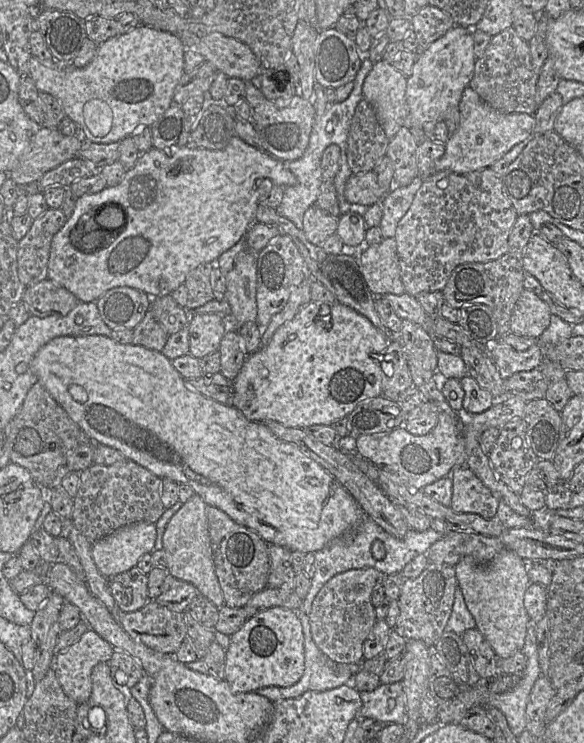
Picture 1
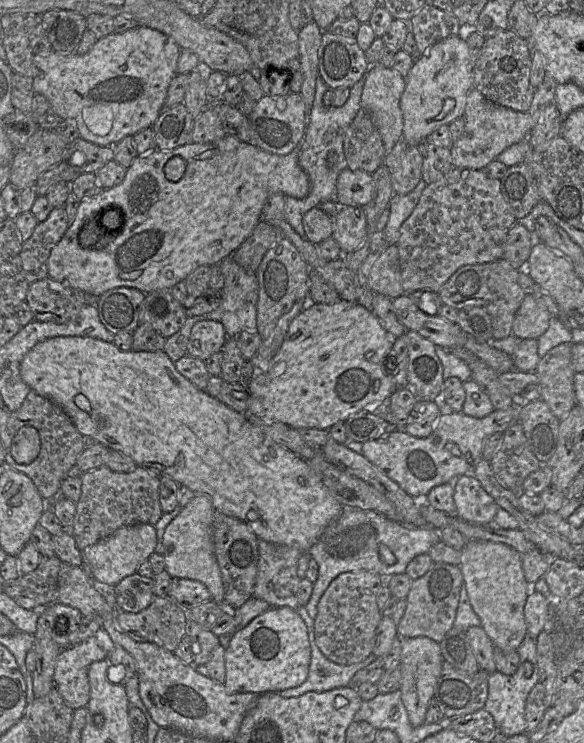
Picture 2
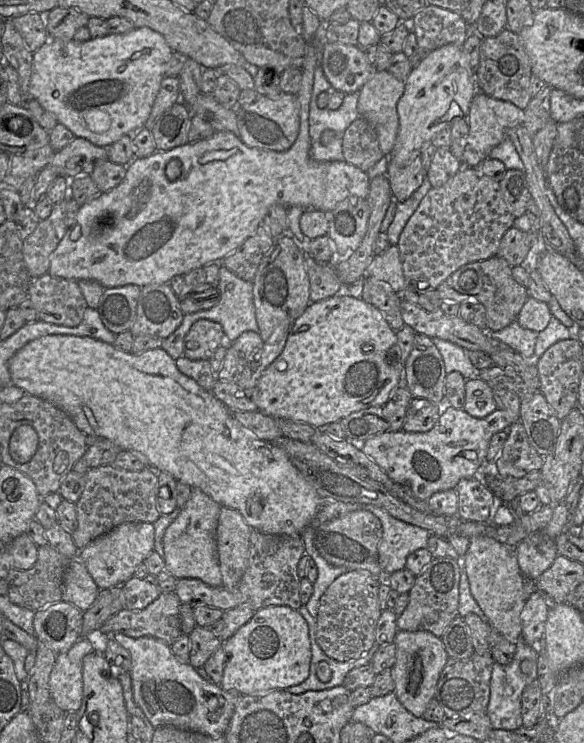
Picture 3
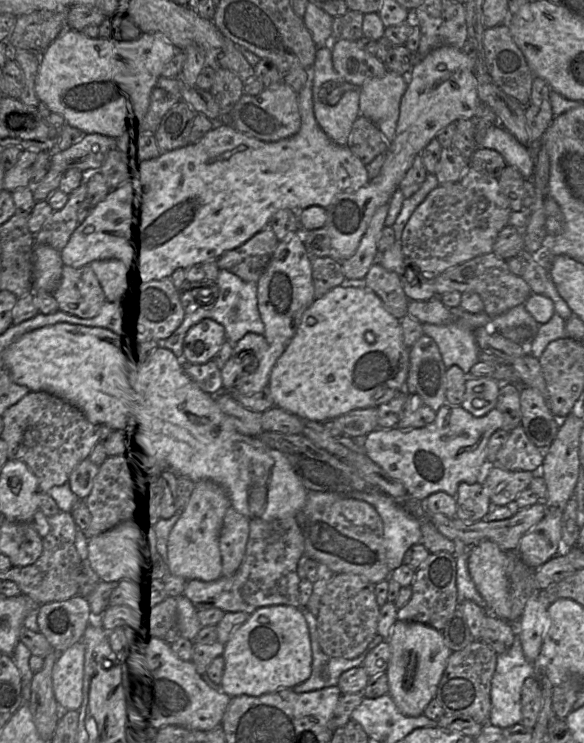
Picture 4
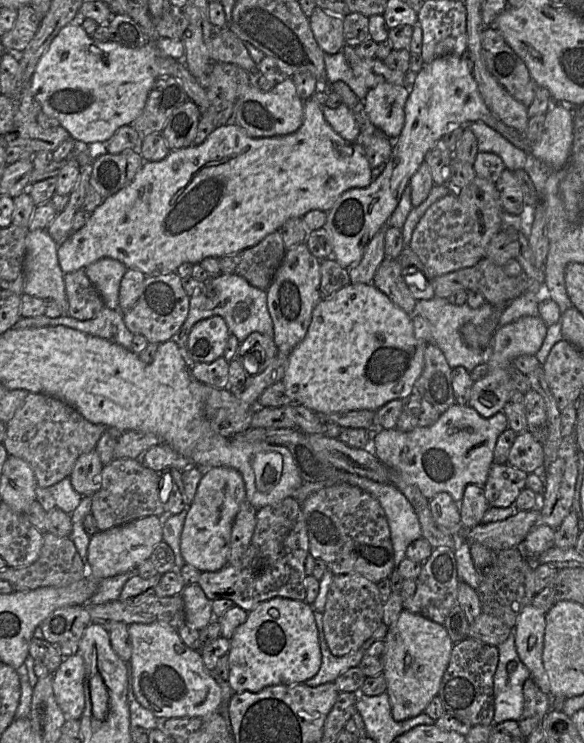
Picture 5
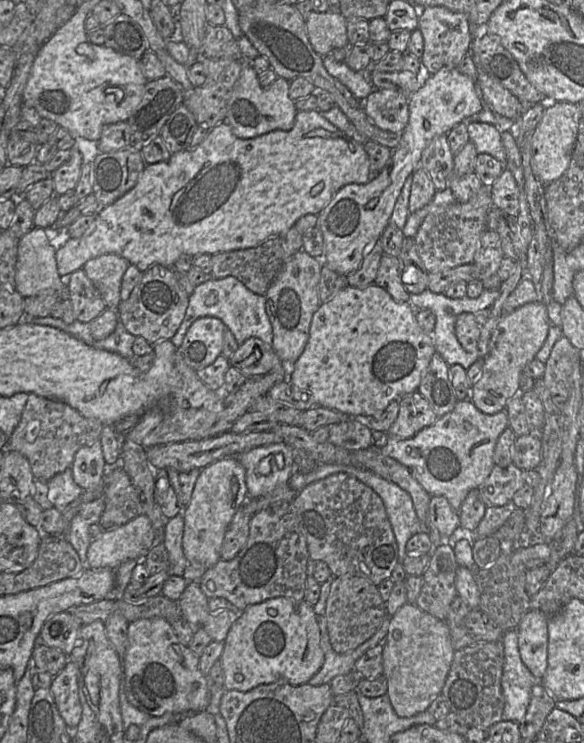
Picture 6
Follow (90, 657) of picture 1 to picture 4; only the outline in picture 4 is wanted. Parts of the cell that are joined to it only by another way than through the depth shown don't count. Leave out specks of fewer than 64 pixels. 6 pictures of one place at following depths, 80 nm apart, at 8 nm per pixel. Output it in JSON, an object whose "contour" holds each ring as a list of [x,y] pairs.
{"contour":[[[82,641],[58,654],[52,670],[52,687],[62,711],[78,711],[82,705],[84,655]]]}

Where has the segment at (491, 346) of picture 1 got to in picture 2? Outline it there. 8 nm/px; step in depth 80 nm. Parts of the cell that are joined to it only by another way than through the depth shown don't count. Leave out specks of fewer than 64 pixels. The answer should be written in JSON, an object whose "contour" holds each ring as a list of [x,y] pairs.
{"contour":[[[511,334],[507,338],[489,340],[486,343],[507,353],[513,359],[514,369],[522,372],[536,370],[540,360],[537,339],[523,339]]]}

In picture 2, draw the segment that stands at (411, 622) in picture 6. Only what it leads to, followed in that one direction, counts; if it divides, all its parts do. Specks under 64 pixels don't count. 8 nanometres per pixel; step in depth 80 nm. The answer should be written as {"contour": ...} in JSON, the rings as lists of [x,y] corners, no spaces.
{"contour":[[[425,636],[402,638],[402,651],[399,659],[401,672],[399,690],[402,702],[407,710],[409,722],[413,727],[425,723],[427,706],[434,696],[443,661],[444,658],[438,642]]]}

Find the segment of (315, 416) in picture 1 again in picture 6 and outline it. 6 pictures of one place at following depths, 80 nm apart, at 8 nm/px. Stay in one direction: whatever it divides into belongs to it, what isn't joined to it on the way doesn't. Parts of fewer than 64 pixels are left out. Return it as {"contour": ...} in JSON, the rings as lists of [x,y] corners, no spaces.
{"contour":[[[346,286],[320,304],[313,314],[309,338],[298,359],[287,369],[288,381],[306,391],[317,406],[353,418],[366,418],[384,411],[392,401],[416,392],[436,347],[432,334],[425,333],[410,302],[395,301],[380,286]]]}

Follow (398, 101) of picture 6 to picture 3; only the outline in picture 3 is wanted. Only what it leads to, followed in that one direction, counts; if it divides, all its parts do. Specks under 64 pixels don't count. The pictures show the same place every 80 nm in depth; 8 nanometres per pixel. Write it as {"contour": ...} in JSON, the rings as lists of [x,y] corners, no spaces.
{"contour":[[[382,70],[376,71],[359,91],[359,115],[375,129],[384,155],[389,155],[395,144],[399,128],[397,104],[404,90],[405,80]]]}

